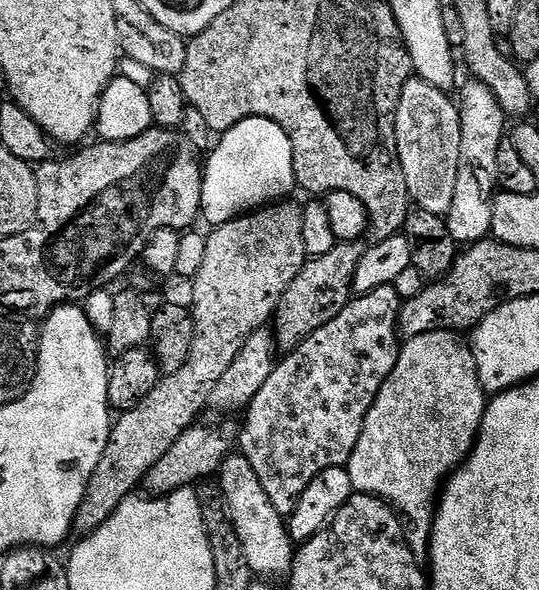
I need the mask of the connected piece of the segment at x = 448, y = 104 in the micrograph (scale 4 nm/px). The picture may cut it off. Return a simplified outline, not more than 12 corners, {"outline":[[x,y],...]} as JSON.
{"outline":[[413,76],[395,113],[412,203],[446,216],[461,160],[452,95]]}

